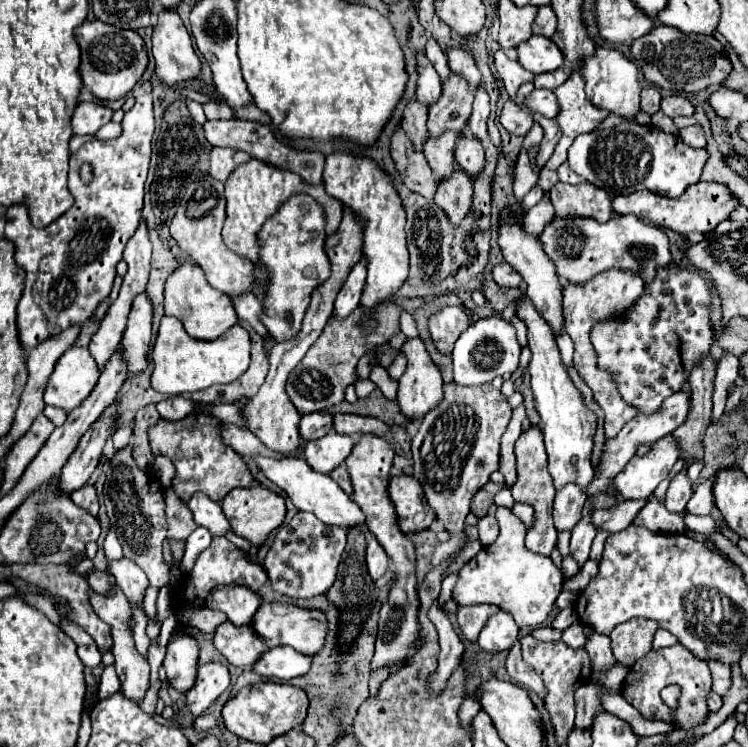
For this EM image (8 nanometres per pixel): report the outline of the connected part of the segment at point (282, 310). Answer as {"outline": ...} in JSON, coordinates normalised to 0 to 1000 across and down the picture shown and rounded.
{"outline":[[[392,262],[365,292],[362,297],[354,297],[352,308],[349,308],[349,348],[352,348],[352,359],[360,367],[360,383],[357,383],[357,396],[352,402],[354,410],[354,420],[352,420],[352,431],[357,436],[357,442],[362,444],[362,450],[368,452],[368,458],[384,458],[389,452],[394,452],[402,444],[402,431],[405,431],[405,420],[413,410],[413,399],[416,391],[424,380],[429,380],[432,375],[437,375],[437,369],[443,367],[440,361],[440,345],[432,335],[434,329],[434,284],[429,281],[429,276],[424,276],[424,270],[418,270],[418,265],[413,262]]]}

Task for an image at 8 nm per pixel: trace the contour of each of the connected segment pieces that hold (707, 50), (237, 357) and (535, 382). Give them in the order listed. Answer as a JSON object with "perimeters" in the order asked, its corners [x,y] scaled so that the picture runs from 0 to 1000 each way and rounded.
{"perimeters":[[[[876,35],[868,46],[844,59],[844,75],[854,83],[862,107],[886,123],[932,126],[948,115],[964,112],[975,102],[975,80],[956,48],[910,46],[894,35]]],[[[218,423],[213,447],[202,471],[205,482],[205,498],[202,498],[202,517],[210,525],[218,527],[253,527],[263,522],[274,522],[285,514],[306,514],[317,509],[333,490],[333,469],[336,455],[333,444],[314,434],[306,439],[298,450],[274,458],[274,455],[258,455],[247,442],[245,434],[237,426]]],[[[697,404],[697,410],[691,412],[691,423],[705,436],[705,455],[713,471],[707,485],[710,519],[715,530],[715,546],[723,554],[723,565],[726,565],[726,586],[734,610],[734,635],[739,640],[742,656],[750,656],[753,651],[766,645],[785,664],[785,653],[795,637],[795,629],[787,616],[793,600],[793,581],[795,581],[795,554],[790,554],[779,544],[774,522],[766,517],[761,501],[750,487],[742,450],[731,436],[731,431],[721,423],[715,410],[710,404]]]]}

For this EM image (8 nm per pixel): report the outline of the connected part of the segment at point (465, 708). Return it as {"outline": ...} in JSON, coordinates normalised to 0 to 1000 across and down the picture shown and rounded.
{"outline":[[[627,932],[627,934],[622,934],[619,937],[619,942],[616,942],[616,948],[614,948],[614,967],[616,967],[616,975],[619,972],[624,972],[627,967],[632,967],[632,961],[638,959],[638,953],[640,953],[643,948],[640,948],[640,940],[635,937],[635,932]]]}

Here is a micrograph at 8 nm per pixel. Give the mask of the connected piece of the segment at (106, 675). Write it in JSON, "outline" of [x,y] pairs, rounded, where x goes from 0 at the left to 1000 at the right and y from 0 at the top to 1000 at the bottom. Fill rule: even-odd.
{"outline":[[[146,892],[146,894],[140,894],[138,897],[138,902],[135,902],[135,913],[132,913],[132,937],[140,937],[140,934],[146,934],[146,932],[151,932],[151,926],[156,926],[159,924],[159,908],[156,908],[156,902],[154,902],[154,894],[151,892]]]}

